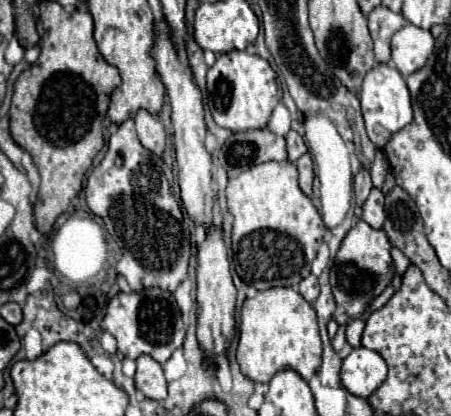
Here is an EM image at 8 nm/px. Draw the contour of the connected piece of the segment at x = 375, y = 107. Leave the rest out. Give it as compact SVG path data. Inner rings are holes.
M375 64L373 70L367 72L361 92L359 92L359 100L361 100L361 110L363 110L369 140L377 148L383 148L395 132L399 132L401 128L411 124L411 120L413 120L411 96L409 96L405 78L391 64Z

